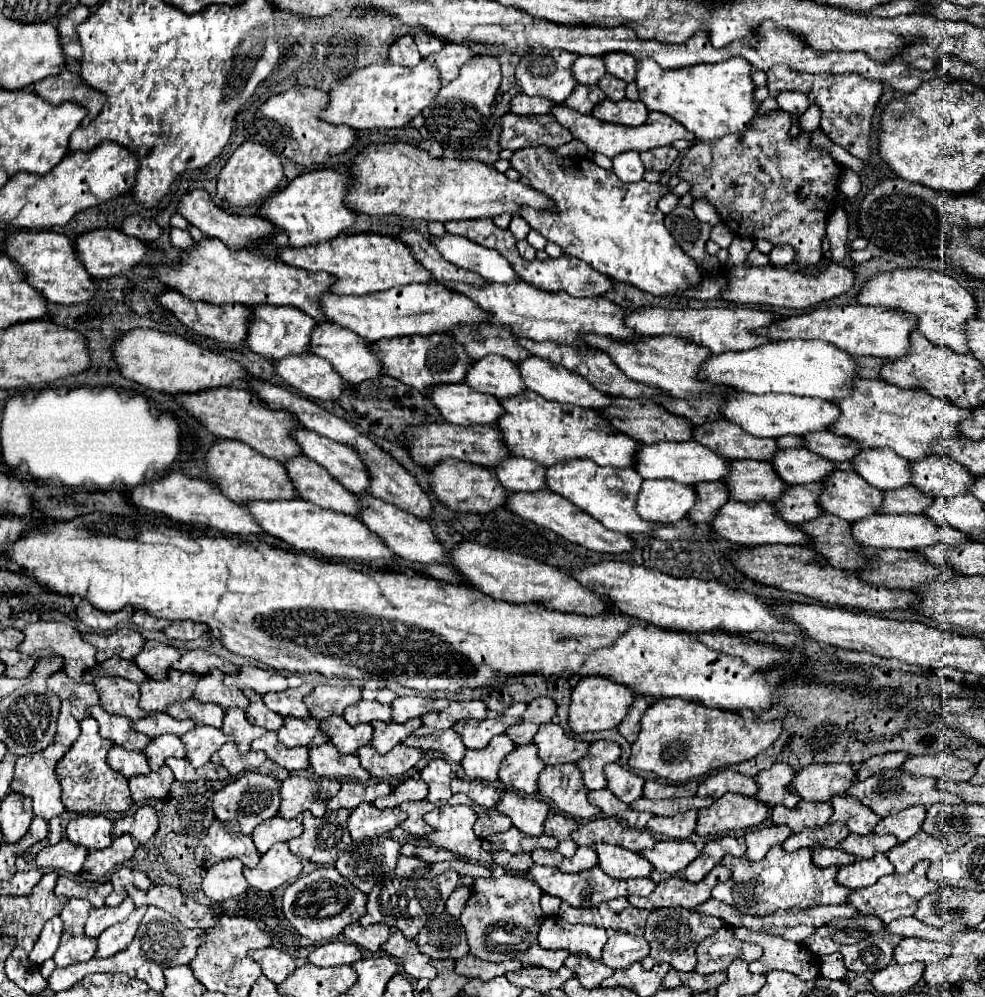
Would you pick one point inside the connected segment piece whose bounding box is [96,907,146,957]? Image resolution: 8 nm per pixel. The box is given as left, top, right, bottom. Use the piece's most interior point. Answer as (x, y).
(114, 939)

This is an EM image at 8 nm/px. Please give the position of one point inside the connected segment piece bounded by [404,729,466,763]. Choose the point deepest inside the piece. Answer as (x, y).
(448, 742)

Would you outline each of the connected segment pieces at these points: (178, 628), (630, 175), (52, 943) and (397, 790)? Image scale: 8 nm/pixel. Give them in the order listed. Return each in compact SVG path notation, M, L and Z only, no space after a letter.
M174 621L170 627L164 629L168 639L198 639L208 627L194 621Z
M626 151L622 155L616 155L612 161L614 161L614 173L618 175L620 181L626 181L626 183L642 181L644 165L636 151Z
M52 917L50 921L44 923L44 929L34 945L34 949L30 951L28 959L34 963L34 965L42 965L46 959L54 957L56 949L58 949L58 943L60 943L60 935L62 935L62 921L60 917Z
M410 777L410 779L404 779L400 785L396 785L390 795L376 799L374 805L378 809L388 809L388 807L398 807L404 801L422 801L426 799L426 795L428 795L426 783Z

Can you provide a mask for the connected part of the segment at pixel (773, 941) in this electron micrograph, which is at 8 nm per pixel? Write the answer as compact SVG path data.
M736 927L734 935L740 941L758 943L764 949L764 955L758 961L750 963L752 973L766 975L772 969L780 969L780 971L794 973L796 977L800 977L804 981L814 979L820 973L818 957L814 953L806 951L804 945L786 941L778 935L758 933L752 929L742 929L742 927Z

